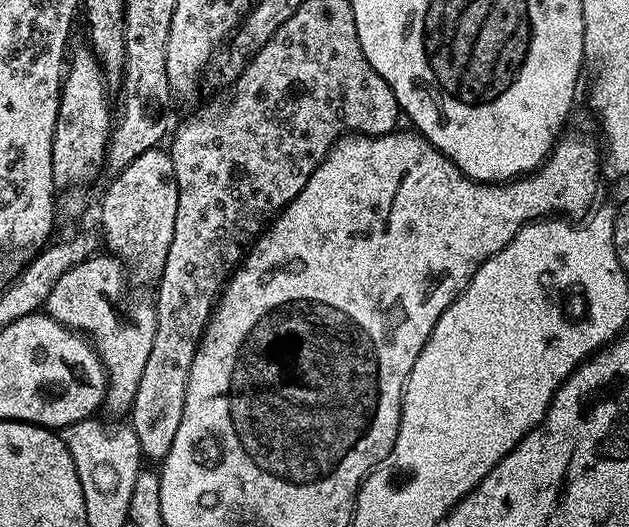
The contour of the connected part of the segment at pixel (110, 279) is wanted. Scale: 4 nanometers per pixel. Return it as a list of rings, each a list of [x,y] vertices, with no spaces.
[[[97,254],[86,262],[78,262],[50,290],[43,311],[59,324],[90,338],[90,343],[100,356],[105,374],[108,375],[108,393],[104,396],[103,411],[131,413],[134,394],[138,394],[138,382],[142,382],[142,370],[146,370],[146,358],[154,342],[156,309],[136,308],[132,312],[132,324],[119,312],[120,299],[124,296],[126,268],[111,254]]]

